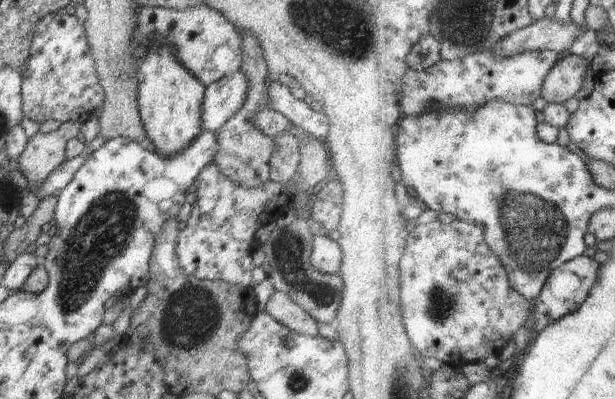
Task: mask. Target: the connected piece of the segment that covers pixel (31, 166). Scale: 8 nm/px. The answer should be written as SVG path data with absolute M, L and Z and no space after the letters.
M77 120L71 122L63 122L57 130L48 133L38 132L32 137L28 138L24 151L16 160L18 164L18 171L23 173L25 180L28 182L29 188L40 185L52 170L55 170L65 158L66 144L70 139L80 137L81 123Z

